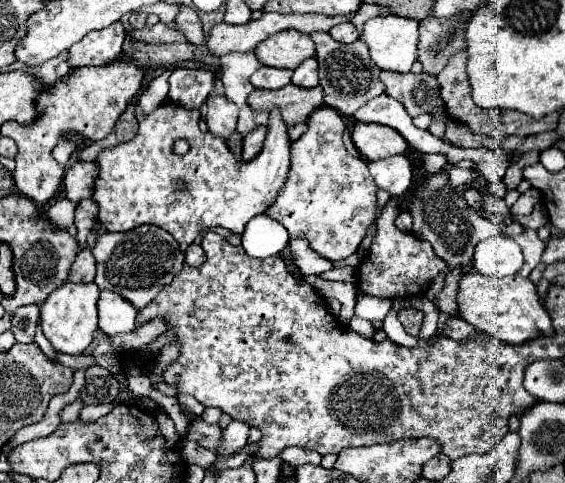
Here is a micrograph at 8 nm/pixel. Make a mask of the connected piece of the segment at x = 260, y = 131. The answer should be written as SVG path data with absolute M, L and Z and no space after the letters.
M258 126L258 128L254 128L252 132L248 132L246 138L244 138L242 158L244 158L244 160L252 160L252 158L262 150L264 138L266 138L266 126Z

